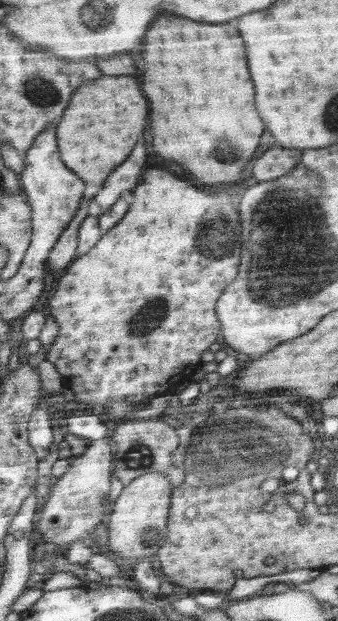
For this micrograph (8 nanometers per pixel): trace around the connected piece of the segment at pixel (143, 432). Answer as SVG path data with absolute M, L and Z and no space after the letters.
M158 418L126 422L119 425L109 439L114 440L114 444L117 446L115 456L117 468L114 477L117 477L124 486L128 486L133 480L151 472L165 472L174 486L185 485L184 469L175 468L175 465L169 463L171 451L179 445L179 439L177 439L177 433L173 427L163 425Z

